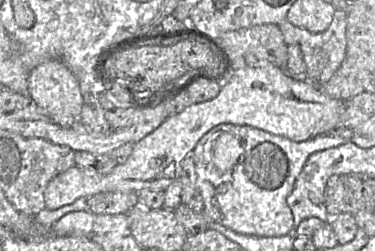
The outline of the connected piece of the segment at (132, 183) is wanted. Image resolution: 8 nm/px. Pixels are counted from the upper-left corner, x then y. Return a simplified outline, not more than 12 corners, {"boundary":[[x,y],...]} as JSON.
{"boundary":[[274,65],[237,69],[102,175],[75,165],[55,210],[101,192],[164,192],[220,124],[294,142],[333,131],[344,101]]}

